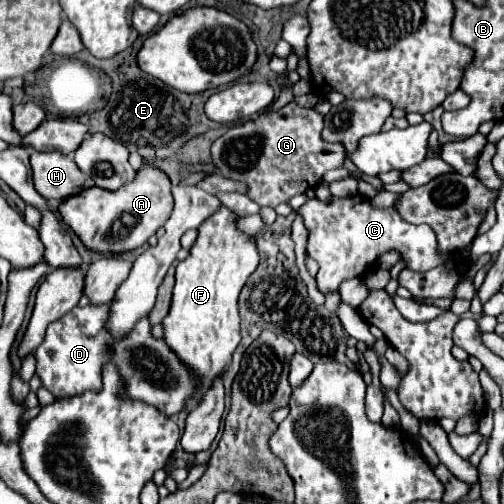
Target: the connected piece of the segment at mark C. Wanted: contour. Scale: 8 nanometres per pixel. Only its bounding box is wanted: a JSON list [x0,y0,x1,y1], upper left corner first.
[298,196,450,292]

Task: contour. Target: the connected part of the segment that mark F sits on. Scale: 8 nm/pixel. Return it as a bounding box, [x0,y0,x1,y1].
[162,208,258,392]

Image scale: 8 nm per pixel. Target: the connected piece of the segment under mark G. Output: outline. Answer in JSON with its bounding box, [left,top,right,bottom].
[212,102,348,208]

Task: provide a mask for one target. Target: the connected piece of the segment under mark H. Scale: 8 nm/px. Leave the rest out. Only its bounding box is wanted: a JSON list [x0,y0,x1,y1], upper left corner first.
[30,152,94,200]

